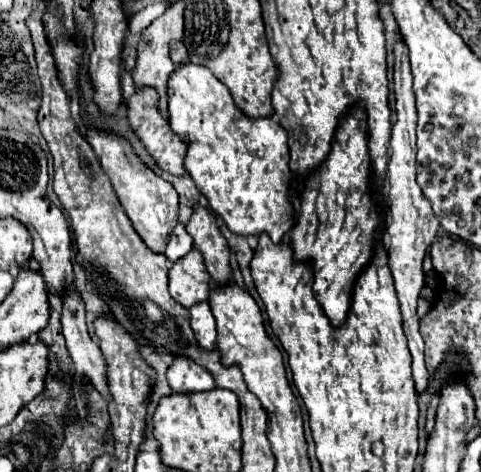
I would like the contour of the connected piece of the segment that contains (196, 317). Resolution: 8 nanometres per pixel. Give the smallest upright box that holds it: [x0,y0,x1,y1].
[190,302,216,350]

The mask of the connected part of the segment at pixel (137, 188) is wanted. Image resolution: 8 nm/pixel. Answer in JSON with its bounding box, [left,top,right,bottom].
[88,130,178,254]

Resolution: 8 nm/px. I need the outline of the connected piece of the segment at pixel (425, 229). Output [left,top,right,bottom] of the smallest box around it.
[386,44,440,392]

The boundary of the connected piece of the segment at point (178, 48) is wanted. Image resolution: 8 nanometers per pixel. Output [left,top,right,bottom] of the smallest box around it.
[172,40,188,64]

